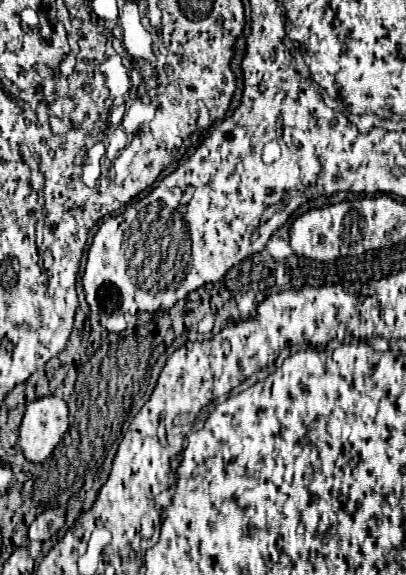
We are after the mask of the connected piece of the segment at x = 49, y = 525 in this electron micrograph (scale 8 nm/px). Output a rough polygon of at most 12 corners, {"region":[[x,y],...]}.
{"region":[[64,507],[40,513],[30,525],[30,541],[48,541],[64,525]]}

